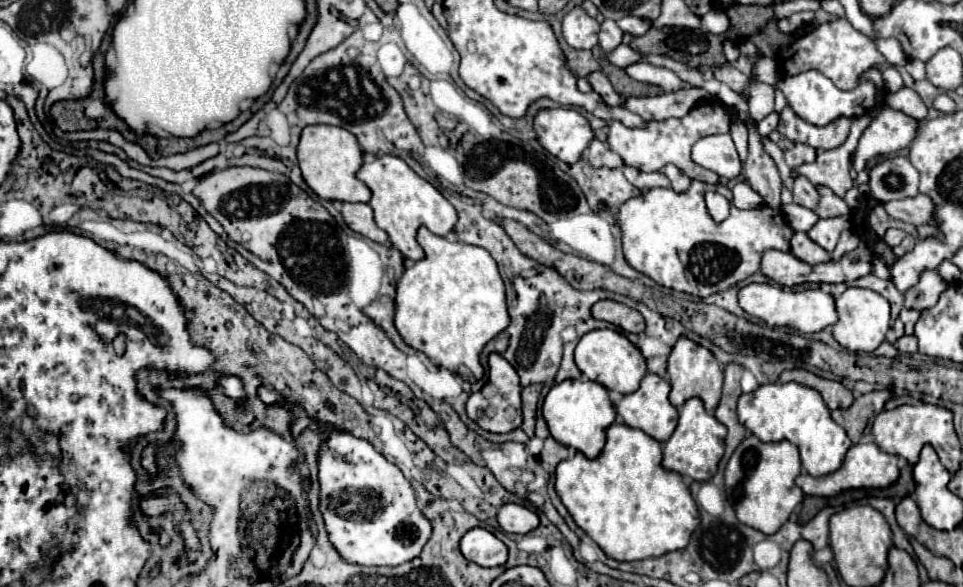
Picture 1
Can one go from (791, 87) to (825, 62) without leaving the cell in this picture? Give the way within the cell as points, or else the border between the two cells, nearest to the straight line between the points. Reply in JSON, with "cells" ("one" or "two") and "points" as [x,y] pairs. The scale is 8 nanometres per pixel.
{"cells":"two","points":[[780,77],[797,75],[809,70],[818,70],[825,76],[828,76],[839,88],[845,90],[853,90],[861,82]]}

